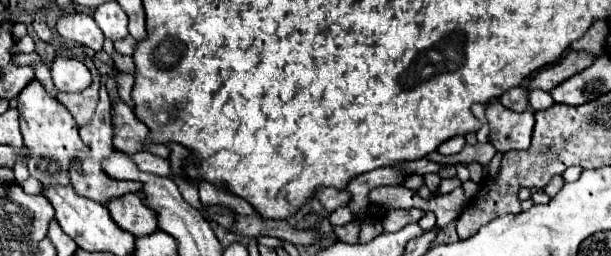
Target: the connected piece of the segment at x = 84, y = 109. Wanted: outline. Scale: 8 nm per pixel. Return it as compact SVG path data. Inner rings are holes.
M84 53L84 57L84 63L93 76L92 86L88 90L84 90L84 92L76 92L76 94L60 92L60 96L58 96L60 102L70 110L70 114L74 116L74 120L80 126L90 124L90 116L94 116L94 108L98 104L98 90L100 90L101 77L91 58L86 53Z

